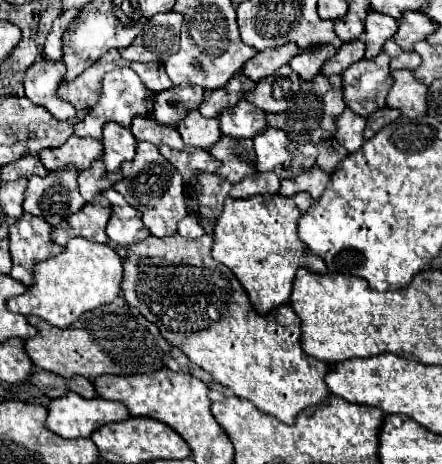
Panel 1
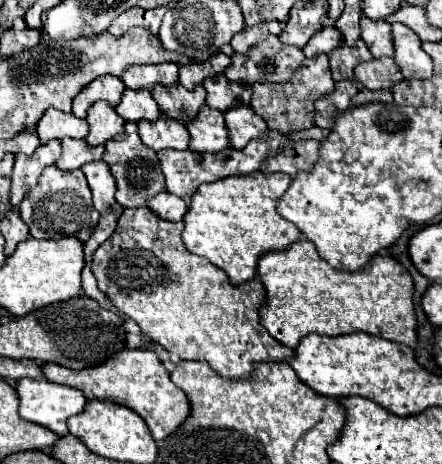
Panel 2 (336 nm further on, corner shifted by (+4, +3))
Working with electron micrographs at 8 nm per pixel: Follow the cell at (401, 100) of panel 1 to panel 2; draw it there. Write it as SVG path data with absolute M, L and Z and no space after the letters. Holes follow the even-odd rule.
M388 57L360 63L354 71L356 71L356 79L370 91L392 89L398 81L402 81L402 73L396 61Z

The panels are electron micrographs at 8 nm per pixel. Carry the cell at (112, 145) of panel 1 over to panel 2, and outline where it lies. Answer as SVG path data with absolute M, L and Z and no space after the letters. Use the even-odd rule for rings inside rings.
M96 101L88 109L86 121L90 125L90 133L88 133L86 141L92 147L104 145L106 141L110 141L112 137L116 137L124 131L124 119L106 101Z

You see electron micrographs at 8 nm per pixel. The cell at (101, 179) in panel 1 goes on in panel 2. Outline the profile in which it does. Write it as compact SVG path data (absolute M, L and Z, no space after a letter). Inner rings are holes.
M64 139L62 141L62 157L56 163L56 167L64 171L80 169L90 161L102 159L104 147L90 147L84 139Z

